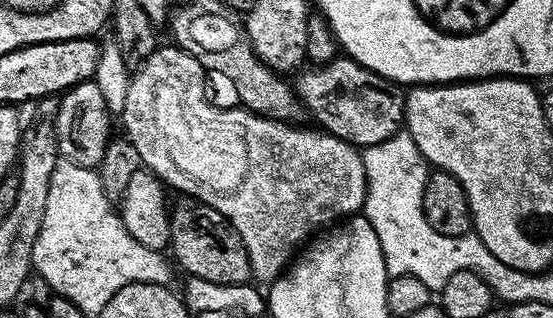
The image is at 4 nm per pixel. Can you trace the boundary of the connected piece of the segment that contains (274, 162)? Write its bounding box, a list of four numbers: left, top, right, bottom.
[119,46,369,282]

